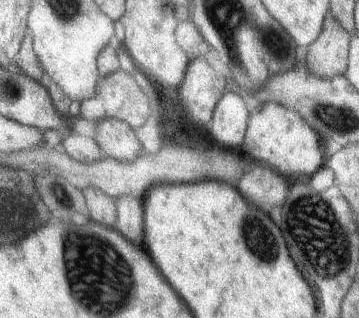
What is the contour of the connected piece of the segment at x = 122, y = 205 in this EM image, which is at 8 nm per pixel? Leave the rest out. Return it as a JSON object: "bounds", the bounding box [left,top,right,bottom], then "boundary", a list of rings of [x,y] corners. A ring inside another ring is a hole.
{"bounds":[117,196,145,246],"boundary":[[[123,196],[117,200],[119,204],[119,218],[117,218],[117,230],[127,236],[127,240],[145,246],[145,208],[143,200],[135,196]]]}

